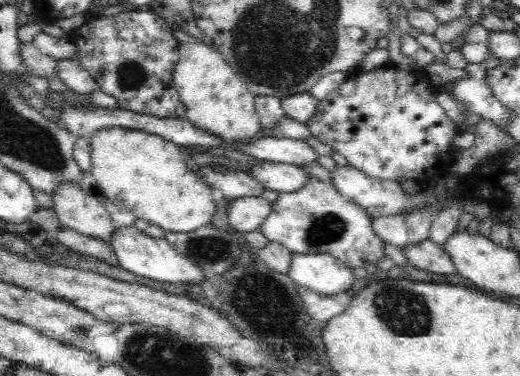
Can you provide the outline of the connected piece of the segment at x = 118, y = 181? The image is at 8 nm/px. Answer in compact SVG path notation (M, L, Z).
M119 127L99 129L91 139L91 173L99 191L113 205L125 205L137 219L159 225L163 231L189 233L209 225L217 205L213 191L187 167L179 149L179 145L165 137L145 131Z

